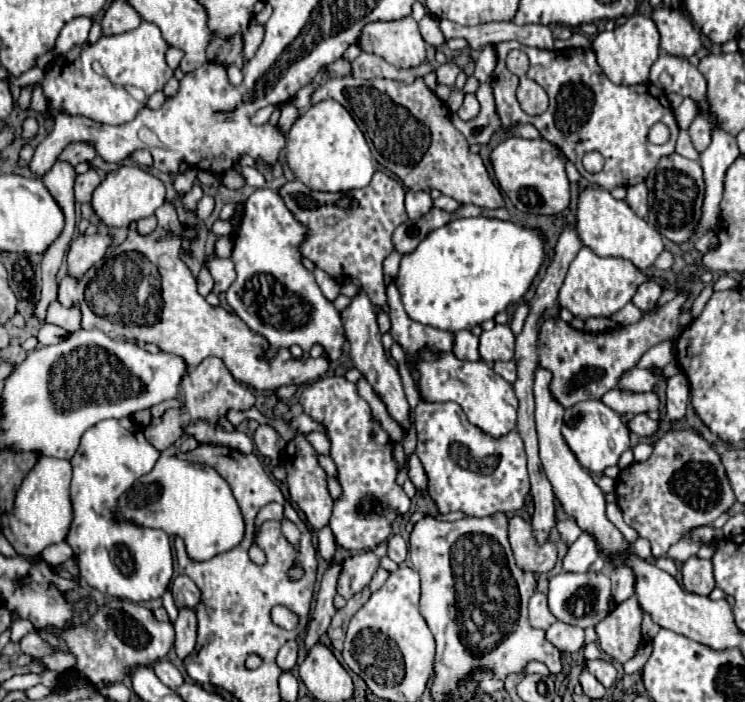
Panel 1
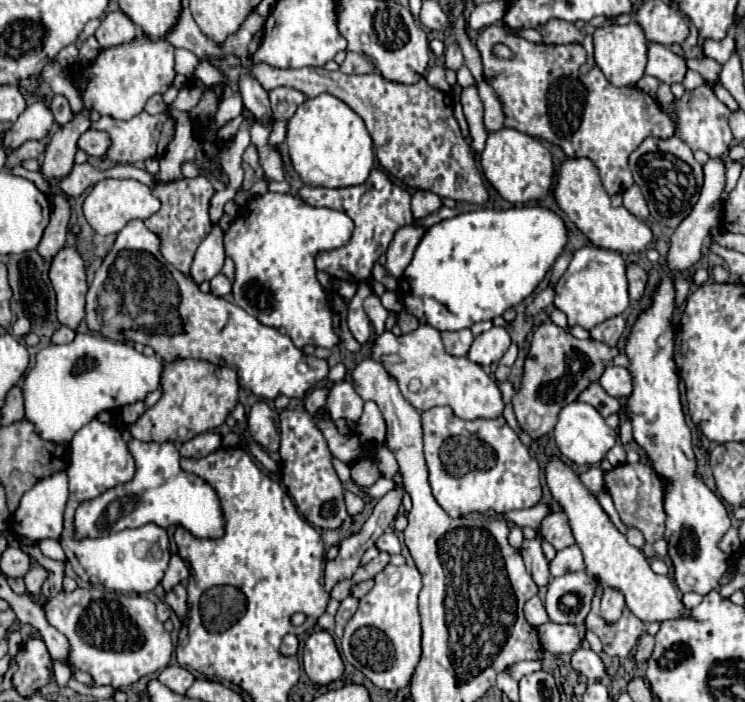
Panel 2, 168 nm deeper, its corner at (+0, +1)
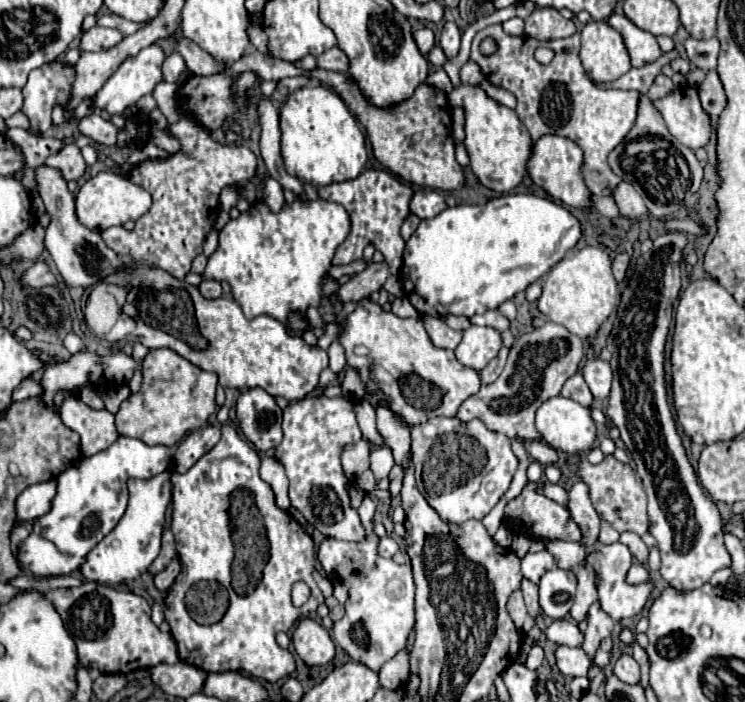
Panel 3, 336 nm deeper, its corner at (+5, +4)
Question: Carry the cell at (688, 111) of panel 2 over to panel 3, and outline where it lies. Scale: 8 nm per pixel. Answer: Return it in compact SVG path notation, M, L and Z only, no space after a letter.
M696 88L674 90L672 94L652 102L662 114L670 134L690 150L704 148L712 136L710 114L700 106Z

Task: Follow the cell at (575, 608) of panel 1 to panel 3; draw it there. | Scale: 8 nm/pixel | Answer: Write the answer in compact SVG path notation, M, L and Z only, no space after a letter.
M548 570L540 578L540 608L544 614L554 620L566 618L574 602L576 584L578 580L570 570Z

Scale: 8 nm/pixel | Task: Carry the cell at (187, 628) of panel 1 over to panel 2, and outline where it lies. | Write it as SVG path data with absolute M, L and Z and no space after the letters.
M177 583L171 591L167 591L165 601L171 605L171 609L177 613L179 619L185 617L185 613L187 613L187 591L185 591L183 583Z

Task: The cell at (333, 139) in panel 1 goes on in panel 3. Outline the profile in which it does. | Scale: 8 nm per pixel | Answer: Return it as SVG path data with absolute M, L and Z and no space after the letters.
M304 86L288 96L280 110L280 131L286 170L314 188L356 178L368 160L364 134L356 118L344 100L324 86Z

